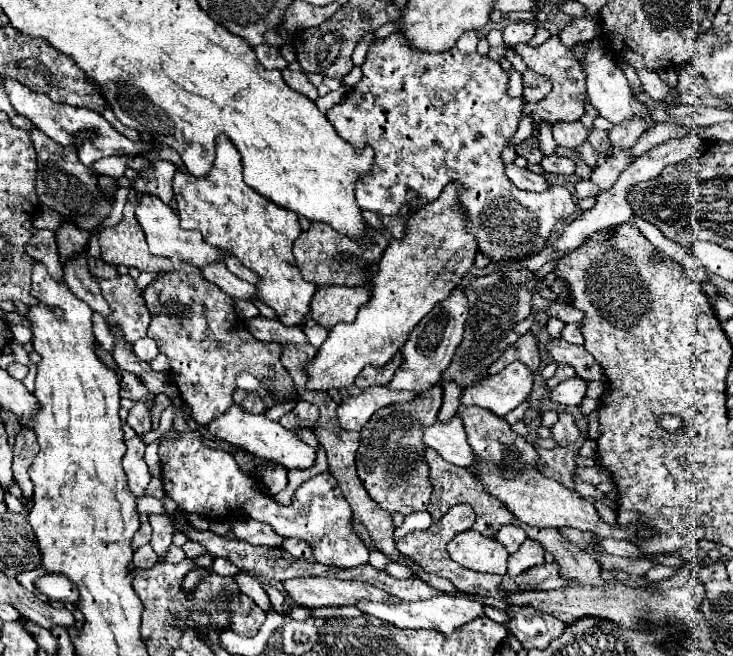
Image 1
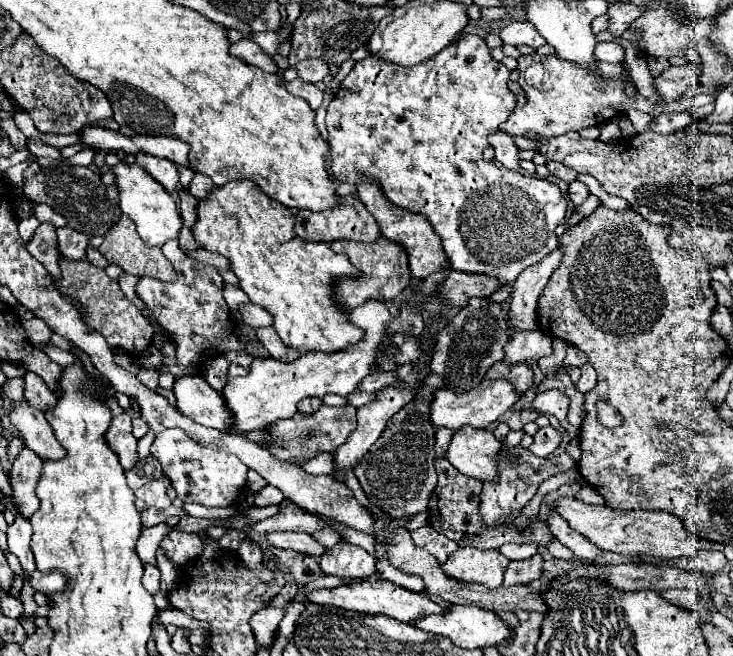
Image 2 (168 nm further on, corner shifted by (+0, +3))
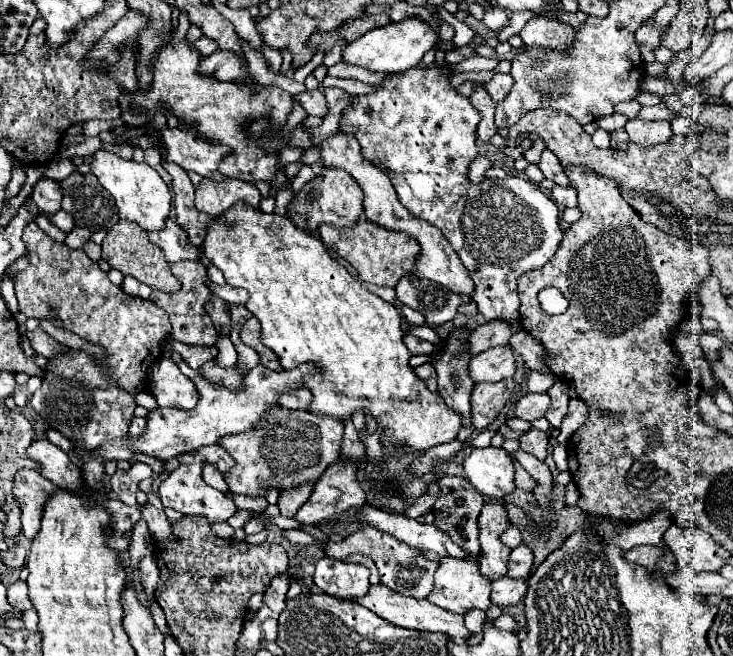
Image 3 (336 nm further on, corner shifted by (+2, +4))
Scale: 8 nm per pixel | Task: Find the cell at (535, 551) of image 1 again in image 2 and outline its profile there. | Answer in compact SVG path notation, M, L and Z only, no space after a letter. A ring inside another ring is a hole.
M534 555L524 561L512 561L508 563L508 569L504 573L502 587L514 587L514 585L530 585L542 575L542 557Z

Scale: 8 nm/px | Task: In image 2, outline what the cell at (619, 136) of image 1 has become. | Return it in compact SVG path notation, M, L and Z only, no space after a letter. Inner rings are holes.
M686 63L682 67L670 67L656 77L656 89L664 97L664 103L676 101L684 91L698 83L702 75L702 63Z

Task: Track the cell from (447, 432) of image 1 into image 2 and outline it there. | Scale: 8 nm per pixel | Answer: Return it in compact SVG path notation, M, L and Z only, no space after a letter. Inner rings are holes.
M464 427L454 433L446 459L466 477L482 483L498 481L498 457L502 443L486 429Z

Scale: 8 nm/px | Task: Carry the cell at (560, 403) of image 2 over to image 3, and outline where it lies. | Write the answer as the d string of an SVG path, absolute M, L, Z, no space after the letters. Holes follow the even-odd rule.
M526 394L516 404L516 416L522 420L536 420L546 414L550 408L550 396L548 394Z

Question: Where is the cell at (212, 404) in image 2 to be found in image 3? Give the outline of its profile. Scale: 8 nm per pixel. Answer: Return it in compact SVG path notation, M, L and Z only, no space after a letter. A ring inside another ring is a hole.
M160 358L150 366L150 390L158 406L192 410L198 404L198 390L194 382L180 372L170 358Z

